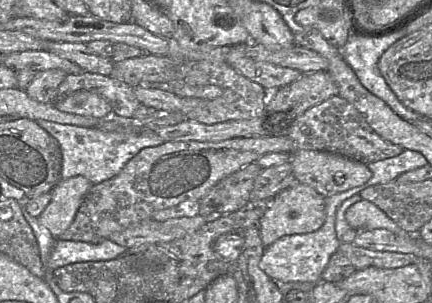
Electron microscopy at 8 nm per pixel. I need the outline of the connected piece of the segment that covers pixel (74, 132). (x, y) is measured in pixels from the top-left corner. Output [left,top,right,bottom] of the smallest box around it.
[33,120,166,184]

